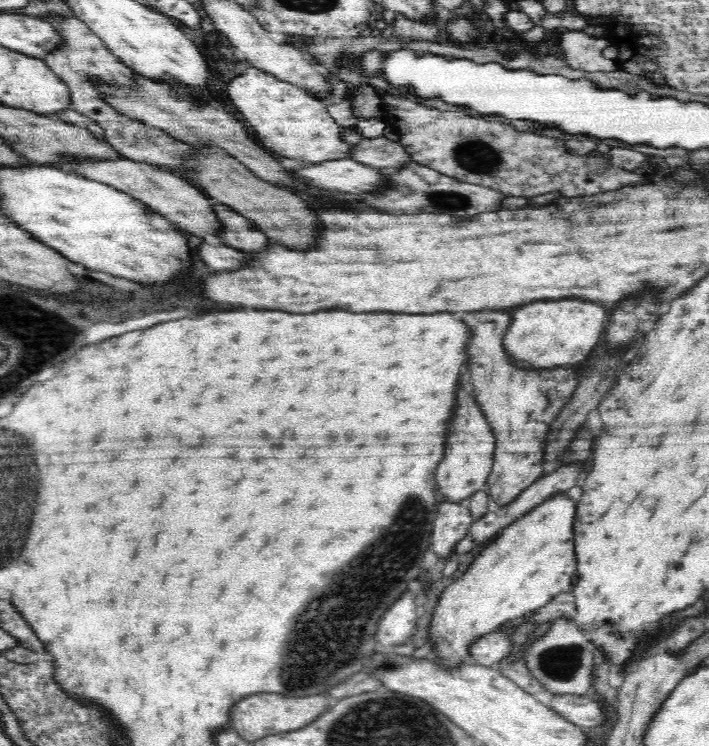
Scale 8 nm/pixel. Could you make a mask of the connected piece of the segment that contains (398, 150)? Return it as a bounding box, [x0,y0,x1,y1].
[352,134,411,170]

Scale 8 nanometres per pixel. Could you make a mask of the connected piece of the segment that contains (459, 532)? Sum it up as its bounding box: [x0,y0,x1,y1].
[430,501,473,576]

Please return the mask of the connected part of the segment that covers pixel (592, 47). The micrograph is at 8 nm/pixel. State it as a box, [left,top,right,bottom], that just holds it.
[561,31,616,72]

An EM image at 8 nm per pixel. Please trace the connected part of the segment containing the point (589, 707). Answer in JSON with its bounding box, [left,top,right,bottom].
[548,695,609,729]

